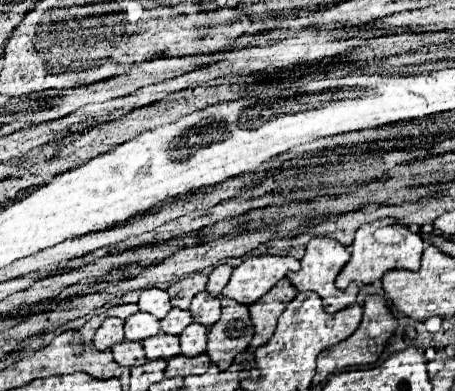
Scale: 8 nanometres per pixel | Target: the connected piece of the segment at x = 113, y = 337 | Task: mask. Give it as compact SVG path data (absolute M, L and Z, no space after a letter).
M106 318L102 326L94 334L94 346L98 350L112 348L114 344L124 340L124 330L122 330L122 318Z

